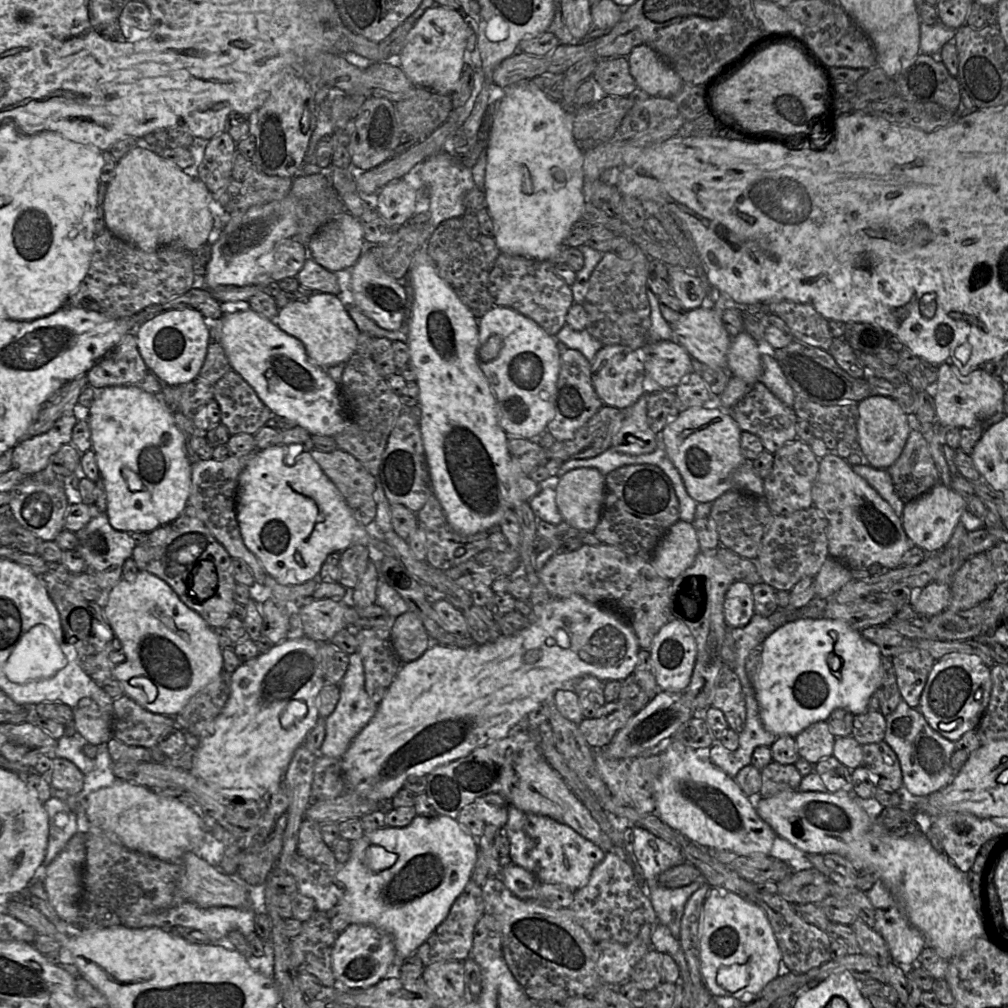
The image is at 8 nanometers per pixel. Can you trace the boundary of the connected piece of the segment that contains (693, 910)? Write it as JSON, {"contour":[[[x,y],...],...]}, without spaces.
{"contour":[[[704,884],[688,899],[681,919],[679,943],[689,967],[693,986],[702,981],[700,968],[699,927],[703,917],[704,902],[712,887]]]}

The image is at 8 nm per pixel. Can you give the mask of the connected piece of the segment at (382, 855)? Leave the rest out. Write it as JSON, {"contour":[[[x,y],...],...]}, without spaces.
{"contour":[[[416,815],[405,827],[385,826],[364,832],[361,838],[351,842],[351,847],[349,860],[332,875],[340,901],[347,904],[350,924],[372,925],[392,937],[398,962],[415,953],[447,917],[453,902],[471,879],[478,853],[477,839],[468,834],[456,819],[445,815]]]}

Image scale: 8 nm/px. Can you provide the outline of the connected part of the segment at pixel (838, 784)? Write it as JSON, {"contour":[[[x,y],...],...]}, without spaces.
{"contour":[[[830,756],[820,760],[814,766],[814,772],[819,775],[828,793],[852,794],[853,782],[851,771],[835,757]]]}

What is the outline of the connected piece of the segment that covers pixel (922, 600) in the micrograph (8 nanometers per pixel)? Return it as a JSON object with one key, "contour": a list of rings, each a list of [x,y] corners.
{"contour":[[[931,582],[914,591],[913,606],[921,618],[929,618],[945,610],[951,600],[950,586],[944,583]]]}

